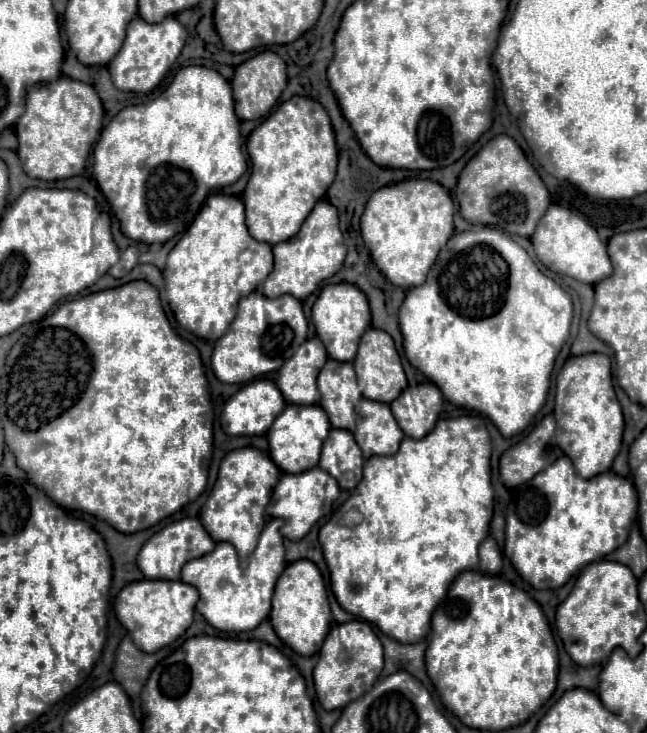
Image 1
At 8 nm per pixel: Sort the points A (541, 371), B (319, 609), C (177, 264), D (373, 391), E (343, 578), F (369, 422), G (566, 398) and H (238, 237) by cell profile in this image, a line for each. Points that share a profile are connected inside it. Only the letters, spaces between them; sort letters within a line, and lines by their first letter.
A
B
C H
D
E
F
G

